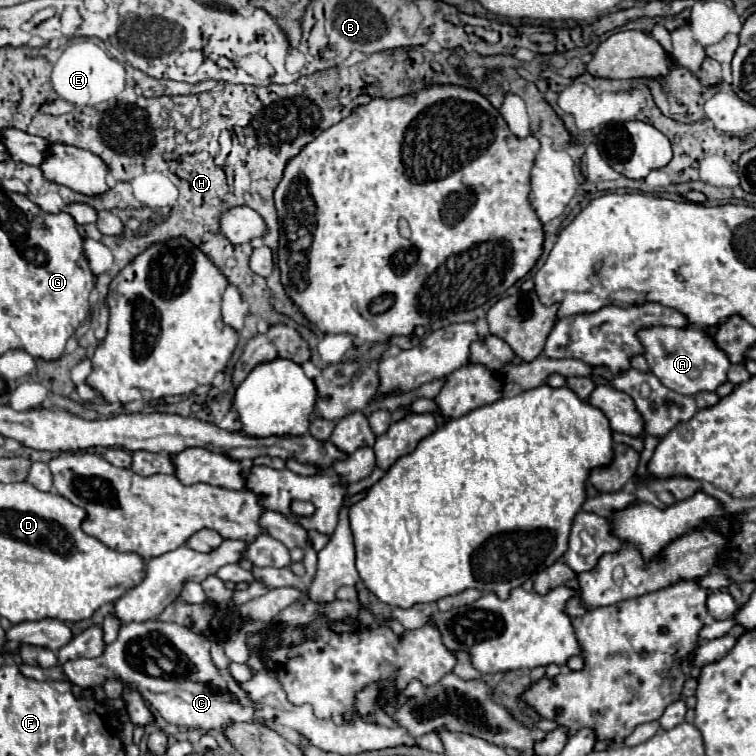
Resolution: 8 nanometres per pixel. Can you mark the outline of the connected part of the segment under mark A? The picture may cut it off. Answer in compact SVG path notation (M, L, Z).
M647 328L639 332L639 340L645 348L645 358L649 362L651 372L671 390L687 396L695 396L699 392L715 392L723 382L727 382L729 360L723 350L715 346L715 340L709 338L703 330L697 328Z

